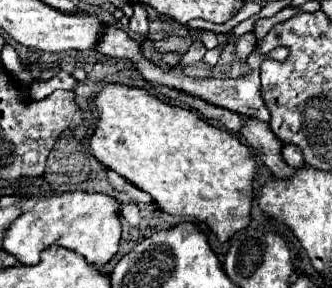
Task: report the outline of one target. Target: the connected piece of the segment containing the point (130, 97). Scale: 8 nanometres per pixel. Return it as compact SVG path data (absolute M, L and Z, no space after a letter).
M105 84L95 96L95 108L99 112L99 122L95 132L89 136L93 156L103 166L115 170L119 176L147 192L163 212L175 216L195 216L215 232L219 242L229 240L237 230L249 226L253 176L257 166L249 148L237 136L211 126L189 108L171 106L149 94L145 88L125 84Z

